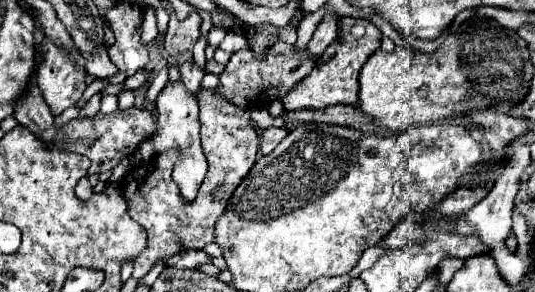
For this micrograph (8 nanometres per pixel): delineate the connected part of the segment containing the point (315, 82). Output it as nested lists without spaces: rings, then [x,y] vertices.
[[[339,18],[339,22],[337,22],[337,38],[329,46],[335,46],[335,54],[329,60],[325,60],[323,64],[317,64],[307,78],[303,78],[289,94],[285,94],[285,98],[283,98],[285,110],[327,108],[327,106],[335,106],[335,104],[355,106],[357,104],[357,100],[359,100],[359,70],[369,60],[369,56],[375,54],[381,48],[381,32],[369,20],[363,20],[363,18]]]

